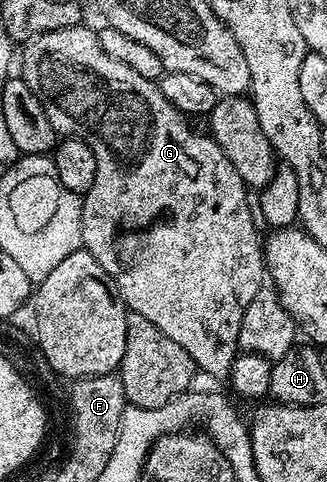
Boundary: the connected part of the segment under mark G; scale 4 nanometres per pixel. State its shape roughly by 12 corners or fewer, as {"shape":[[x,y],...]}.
{"shape":[[79,24],[27,42],[98,159],[83,248],[227,378],[266,285],[249,190]]}

